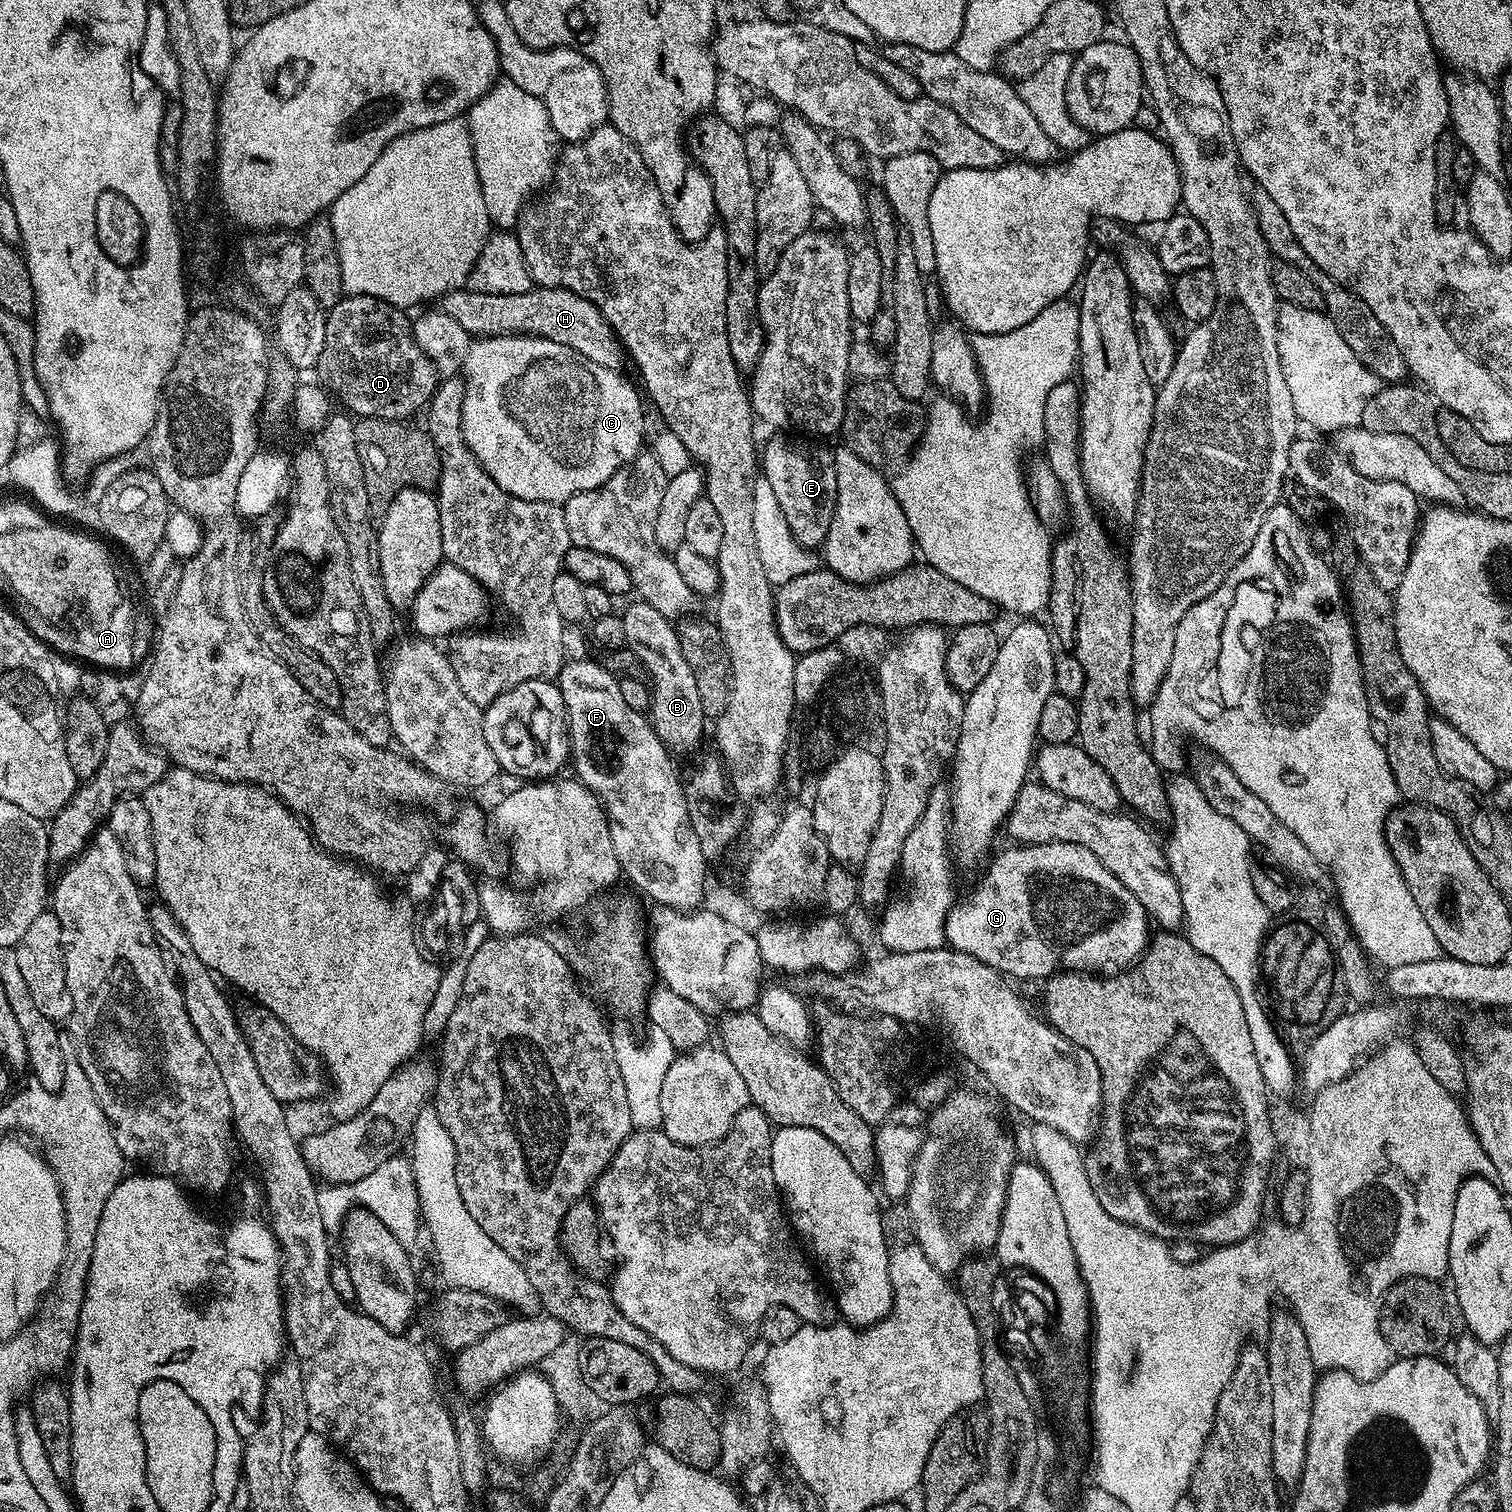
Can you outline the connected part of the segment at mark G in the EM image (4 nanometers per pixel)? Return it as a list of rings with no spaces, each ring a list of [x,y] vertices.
[[[1057,840],[1052,841],[1051,844],[1029,844],[1027,846],[1011,847],[1006,849],[1005,852],[998,853],[996,857],[993,855],[987,861],[987,864],[989,863],[988,869],[981,874],[980,881],[977,882],[976,889],[969,894],[968,900],[962,901],[961,904],[960,901],[953,903],[951,910],[948,911],[944,938],[951,947],[958,952],[970,954],[978,962],[990,966],[994,971],[1003,974],[1005,977],[1013,978],[1012,976],[1017,976],[1020,980],[1041,979],[1040,981],[1043,981],[1045,978],[1055,976],[1057,972],[1065,970],[1100,970],[1096,968],[1120,970],[1133,962],[1139,961],[1150,944],[1150,931],[1148,932],[1150,917],[1148,911],[1144,909],[1142,902],[1138,902],[1138,898],[1134,898],[1134,894],[1130,894],[1130,890],[1126,890],[1126,886],[1122,886],[1122,882],[1118,882],[1118,878],[1114,878],[1114,874],[1110,874],[1110,870],[1101,860],[1094,858],[1094,854],[1090,854],[1090,850],[1086,850],[1077,844],[1067,844]]]

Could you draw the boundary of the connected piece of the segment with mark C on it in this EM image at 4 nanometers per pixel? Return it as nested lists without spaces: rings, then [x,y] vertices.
[[[481,336],[473,339],[468,345],[468,353],[464,358],[462,377],[464,379],[465,394],[461,406],[461,432],[466,446],[473,452],[474,458],[507,494],[514,498],[527,500],[541,500],[546,503],[560,504],[569,500],[574,494],[601,488],[619,468],[629,464],[641,451],[640,439],[644,436],[644,408],[640,405],[641,393],[628,380],[620,377],[621,373],[614,368],[607,368],[590,358],[586,354],[578,354],[570,346],[562,346],[558,342],[550,342],[541,336]]]

